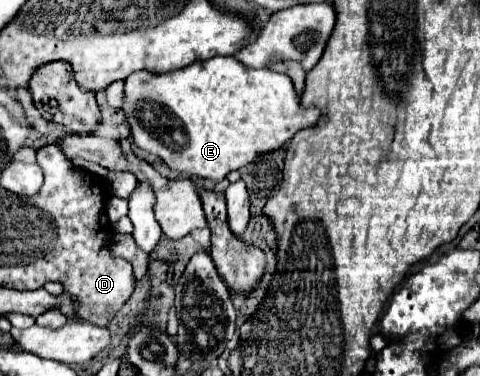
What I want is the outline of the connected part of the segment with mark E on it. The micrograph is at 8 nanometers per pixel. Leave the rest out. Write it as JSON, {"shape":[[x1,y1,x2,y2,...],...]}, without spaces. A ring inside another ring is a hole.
{"shape":[[217,56,207,62,195,62,183,70,157,76,145,70,135,72,125,80,125,86,131,86,131,118,135,118,135,122,129,122,129,126,135,144,149,154,163,158,171,170,211,178,215,182,221,182,229,172,251,164,259,154,283,148,299,130,315,126,321,116,319,108,305,108,301,104,289,76,267,68,247,68,233,56]]}

